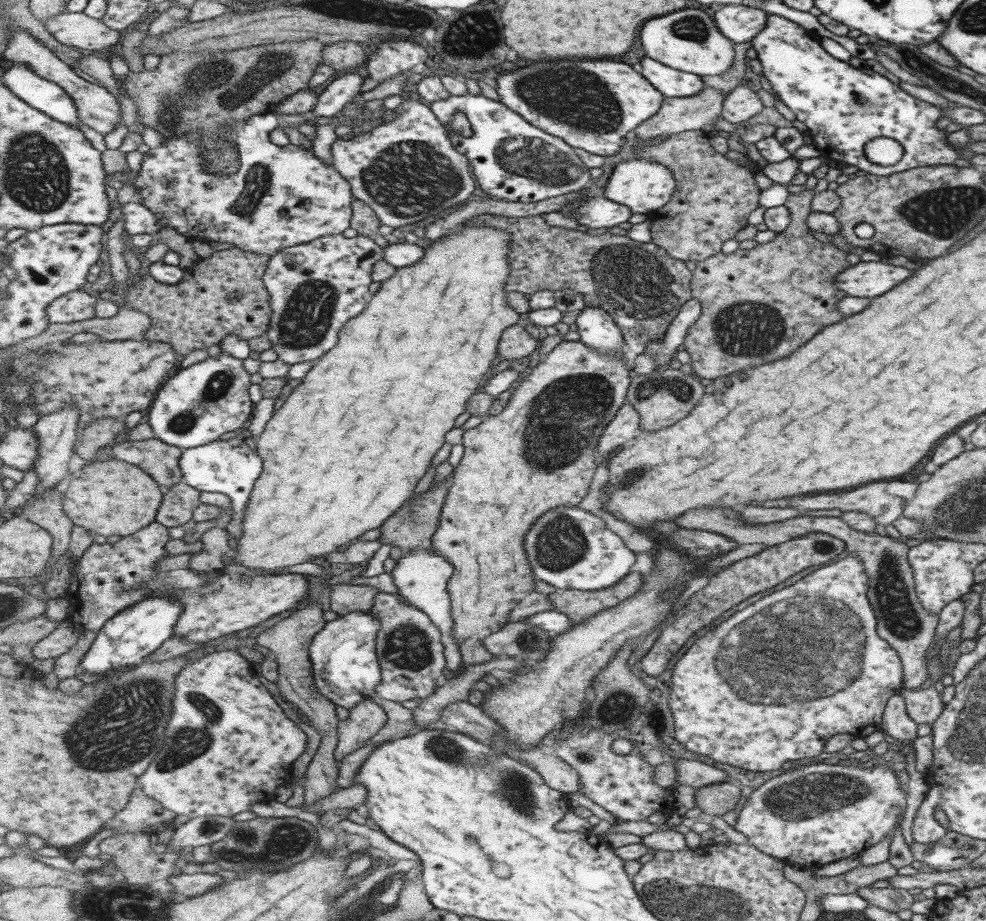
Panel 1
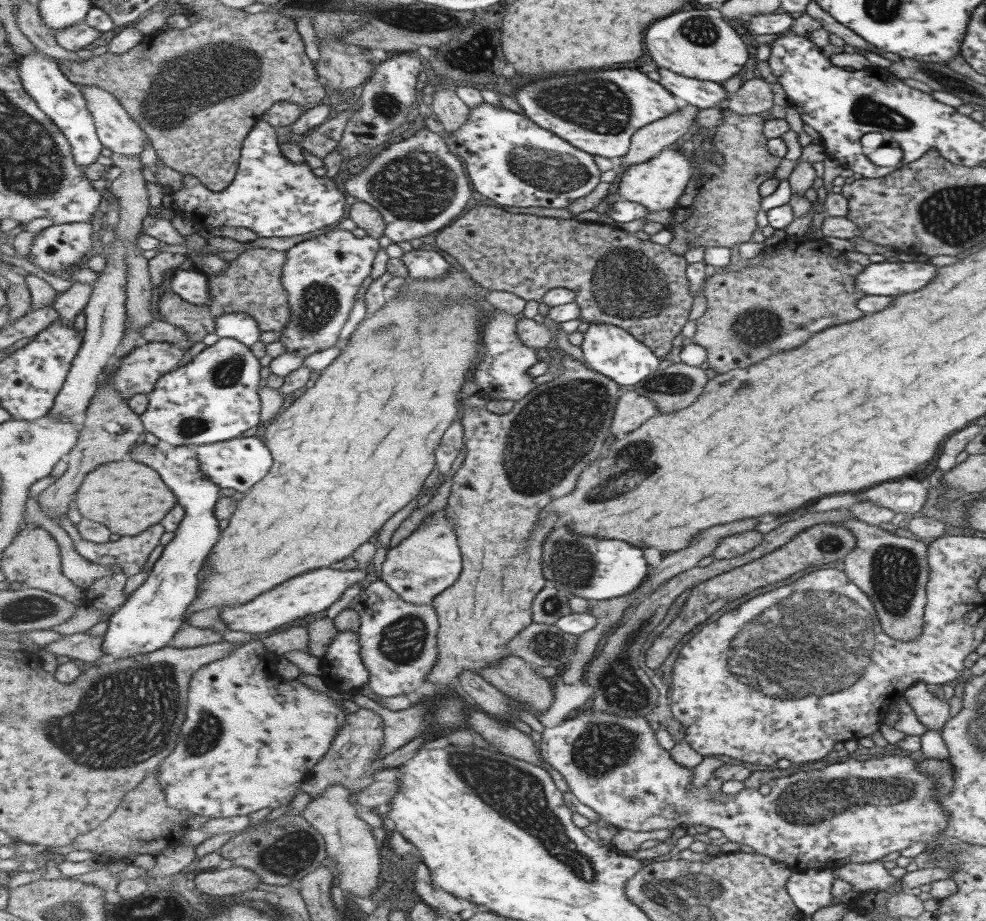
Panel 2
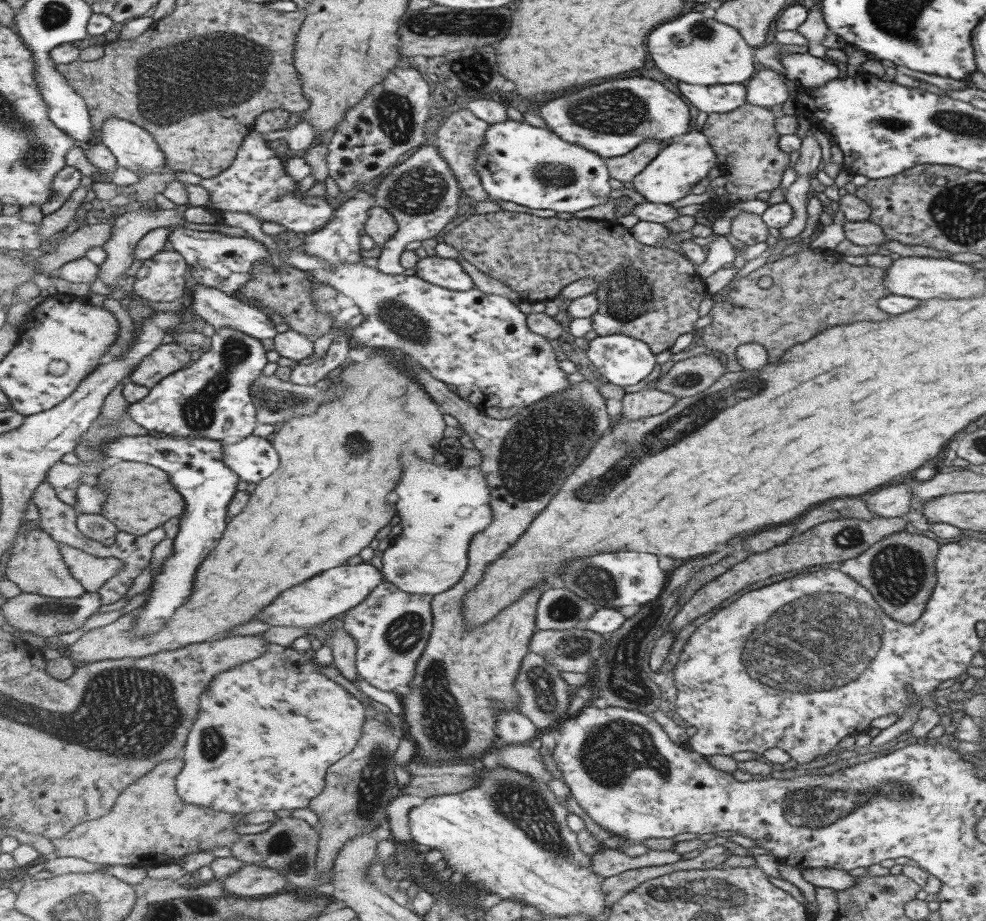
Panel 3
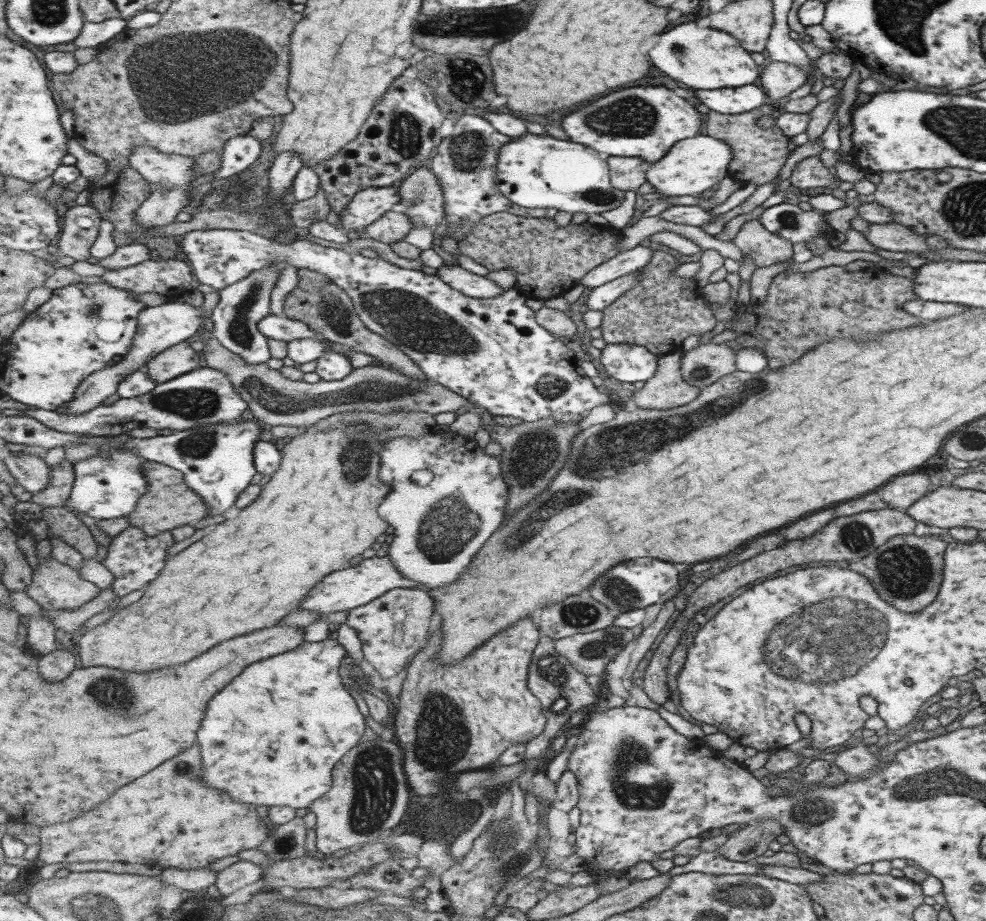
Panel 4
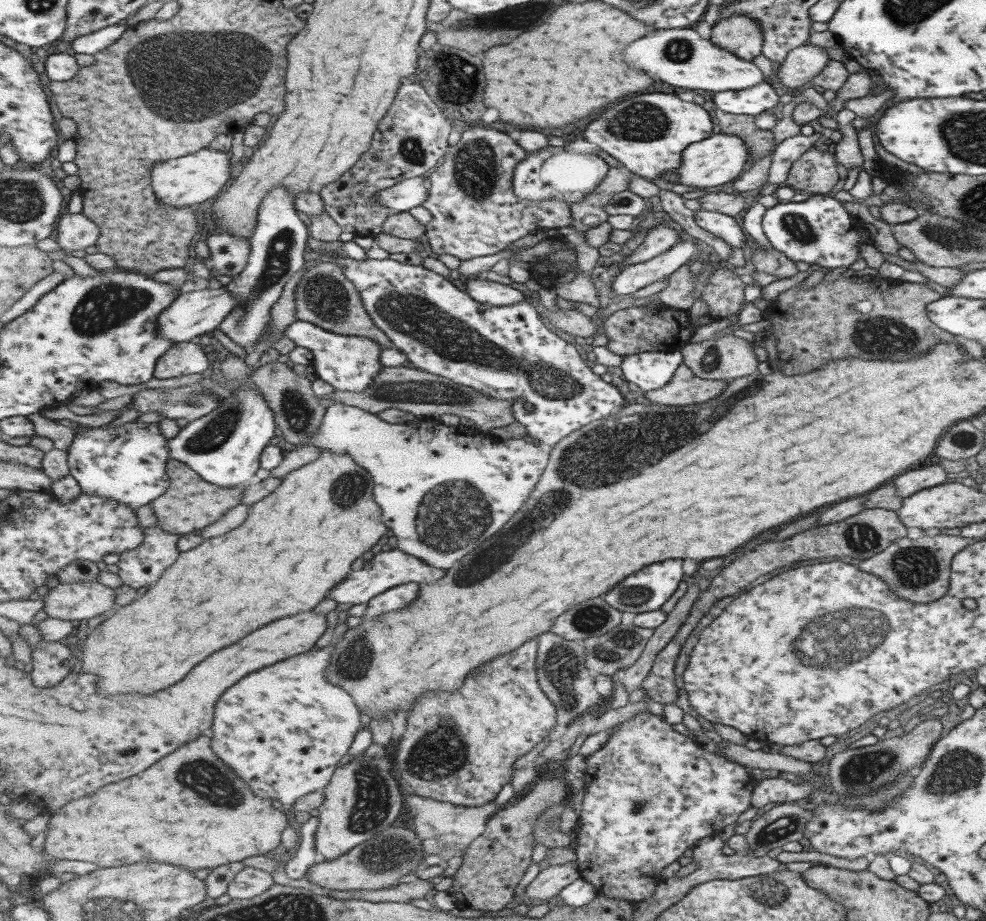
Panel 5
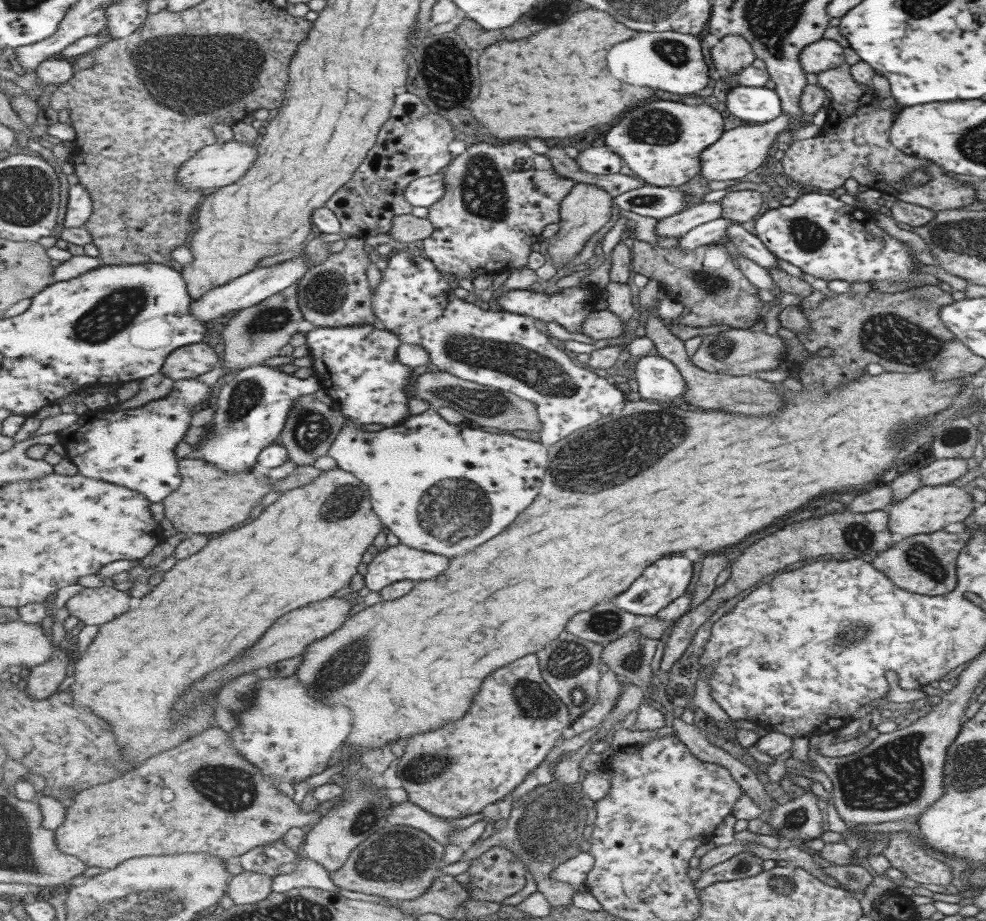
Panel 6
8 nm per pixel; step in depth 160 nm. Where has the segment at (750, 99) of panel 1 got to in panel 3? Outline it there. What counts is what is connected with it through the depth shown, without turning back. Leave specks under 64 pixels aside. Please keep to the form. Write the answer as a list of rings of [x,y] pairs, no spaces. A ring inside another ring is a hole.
[[[765,68],[758,71],[755,76],[749,78],[747,86],[744,86],[745,103],[751,104],[753,106],[768,108],[785,102],[789,98],[789,94],[787,94],[787,88],[785,87],[785,85],[783,85],[781,77],[785,78],[784,75],[777,75],[777,73],[771,71],[770,69]]]

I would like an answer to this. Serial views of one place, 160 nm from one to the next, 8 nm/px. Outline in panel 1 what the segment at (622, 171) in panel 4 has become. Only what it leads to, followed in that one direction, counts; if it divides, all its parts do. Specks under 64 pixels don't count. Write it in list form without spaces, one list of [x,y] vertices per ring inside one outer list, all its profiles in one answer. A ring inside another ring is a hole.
[[[703,87],[699,96],[689,96],[682,98],[667,97],[663,102],[663,107],[659,112],[645,123],[640,124],[639,128],[635,129],[635,135],[641,140],[661,140],[669,135],[679,135],[680,132],[688,130],[701,130],[703,127],[715,122],[721,116],[720,109],[726,94],[718,89],[711,87]]]

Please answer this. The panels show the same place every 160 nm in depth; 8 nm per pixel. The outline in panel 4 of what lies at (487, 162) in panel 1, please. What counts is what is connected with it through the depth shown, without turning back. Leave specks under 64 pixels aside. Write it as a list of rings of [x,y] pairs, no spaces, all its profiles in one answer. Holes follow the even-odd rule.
[[[527,133],[522,137],[512,138],[509,144],[504,144],[500,149],[496,183],[499,190],[519,206],[529,209],[556,208],[573,215],[577,212],[599,214],[623,204],[624,190],[613,186],[607,157],[593,147],[547,134]]]

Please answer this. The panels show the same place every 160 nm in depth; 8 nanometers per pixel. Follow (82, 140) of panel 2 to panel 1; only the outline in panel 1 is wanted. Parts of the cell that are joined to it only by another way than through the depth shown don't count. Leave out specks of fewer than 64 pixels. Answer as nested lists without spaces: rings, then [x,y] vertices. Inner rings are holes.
[[[14,63],[3,77],[4,83],[31,107],[72,127],[82,128],[75,101],[62,85],[55,84],[24,64]]]

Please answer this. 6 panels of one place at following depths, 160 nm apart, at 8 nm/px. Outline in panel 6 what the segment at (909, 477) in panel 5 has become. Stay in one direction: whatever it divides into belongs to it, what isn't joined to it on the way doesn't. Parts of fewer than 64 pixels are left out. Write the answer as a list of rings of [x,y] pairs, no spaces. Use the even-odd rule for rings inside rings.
[[[950,458],[936,459],[927,466],[917,469],[921,486],[937,486],[950,484],[952,480],[961,477],[969,470],[967,459]]]

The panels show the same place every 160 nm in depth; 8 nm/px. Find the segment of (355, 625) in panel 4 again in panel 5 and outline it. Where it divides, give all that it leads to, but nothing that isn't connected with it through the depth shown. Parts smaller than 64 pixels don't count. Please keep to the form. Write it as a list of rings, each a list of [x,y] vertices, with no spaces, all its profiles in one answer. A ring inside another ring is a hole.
[[[409,582],[408,584],[391,588],[391,590],[379,594],[379,596],[372,598],[367,603],[368,607],[363,617],[367,619],[376,618],[376,616],[382,616],[394,610],[399,611],[402,608],[407,608],[414,602],[419,593],[420,585],[417,582]]]

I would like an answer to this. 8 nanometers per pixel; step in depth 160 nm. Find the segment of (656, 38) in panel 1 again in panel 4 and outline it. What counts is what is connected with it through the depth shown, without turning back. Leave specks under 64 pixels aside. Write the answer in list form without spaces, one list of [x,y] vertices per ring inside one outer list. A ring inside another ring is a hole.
[[[697,22],[681,24],[659,36],[657,46],[651,48],[651,60],[671,78],[683,80],[688,87],[699,90],[751,85],[760,75],[755,62],[739,40],[721,29],[699,28]]]

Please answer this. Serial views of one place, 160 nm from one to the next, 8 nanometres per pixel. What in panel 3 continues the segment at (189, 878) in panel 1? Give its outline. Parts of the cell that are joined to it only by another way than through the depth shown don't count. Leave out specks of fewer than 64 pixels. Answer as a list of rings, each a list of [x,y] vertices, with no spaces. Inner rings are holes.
[[[247,865],[223,879],[224,890],[239,897],[261,898],[263,894],[278,894],[287,883],[290,882],[278,870],[258,865]]]

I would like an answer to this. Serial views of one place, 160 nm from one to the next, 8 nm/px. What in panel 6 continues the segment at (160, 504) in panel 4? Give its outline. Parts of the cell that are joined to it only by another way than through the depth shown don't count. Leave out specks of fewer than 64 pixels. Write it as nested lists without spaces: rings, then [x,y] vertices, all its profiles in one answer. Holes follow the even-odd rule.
[[[194,455],[186,456],[178,463],[183,484],[162,501],[165,517],[171,520],[177,532],[210,535],[223,532],[245,520],[249,522],[249,512],[261,502],[265,494],[273,490],[274,481],[260,466],[234,474],[234,471],[221,470],[216,464]]]

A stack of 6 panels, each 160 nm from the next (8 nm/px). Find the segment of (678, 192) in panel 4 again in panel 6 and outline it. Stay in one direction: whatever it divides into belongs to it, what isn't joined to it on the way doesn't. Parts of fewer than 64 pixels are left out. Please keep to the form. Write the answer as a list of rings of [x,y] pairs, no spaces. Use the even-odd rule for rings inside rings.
[[[781,111],[773,120],[757,125],[739,125],[723,132],[723,140],[716,140],[711,148],[702,152],[702,170],[700,174],[705,180],[738,180],[745,174],[761,166],[767,158],[771,142],[779,132],[786,130],[790,124],[790,116]]]

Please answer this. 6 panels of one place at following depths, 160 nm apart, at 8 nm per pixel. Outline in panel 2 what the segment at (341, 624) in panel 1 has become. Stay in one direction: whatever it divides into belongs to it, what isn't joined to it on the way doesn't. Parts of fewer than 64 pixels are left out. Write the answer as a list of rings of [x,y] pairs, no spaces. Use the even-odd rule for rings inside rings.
[[[338,631],[321,659],[322,678],[329,688],[333,687],[339,692],[348,692],[348,694],[352,694],[355,697],[359,694],[359,690],[368,686],[370,670],[366,667],[362,655],[360,631]]]

